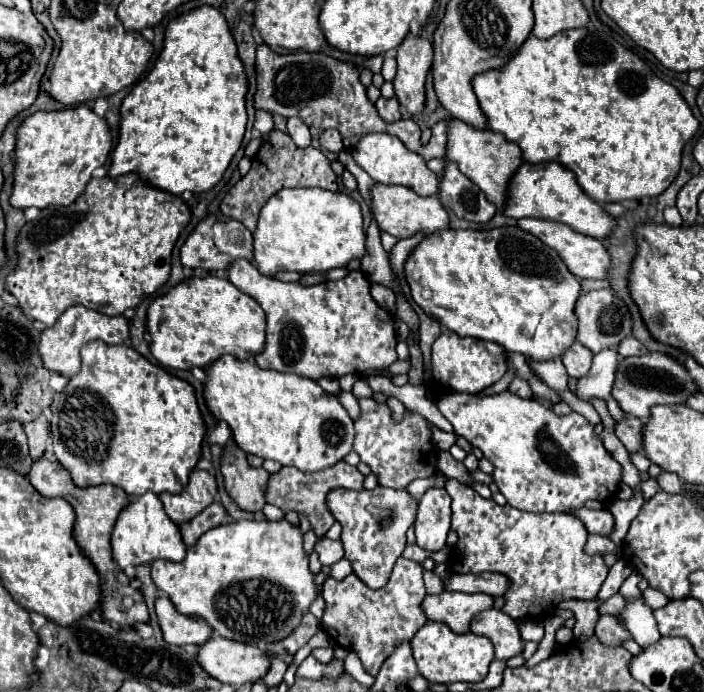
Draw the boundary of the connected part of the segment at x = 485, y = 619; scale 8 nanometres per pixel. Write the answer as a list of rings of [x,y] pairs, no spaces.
[[[495,608],[479,612],[475,620],[471,620],[469,630],[473,634],[487,636],[493,642],[497,660],[509,660],[511,656],[517,656],[523,652],[525,644],[519,636],[517,622]]]

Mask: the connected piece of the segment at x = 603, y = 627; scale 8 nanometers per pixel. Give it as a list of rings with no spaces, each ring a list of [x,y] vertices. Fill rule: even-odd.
[[[601,616],[595,626],[595,636],[607,646],[619,646],[623,640],[631,638],[615,616]]]

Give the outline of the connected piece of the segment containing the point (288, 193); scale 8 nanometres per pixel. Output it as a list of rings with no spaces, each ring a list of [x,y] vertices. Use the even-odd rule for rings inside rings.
[[[283,188],[265,202],[259,212],[257,228],[253,230],[253,260],[261,274],[275,276],[281,270],[289,272],[327,272],[347,266],[353,258],[365,256],[365,234],[361,206],[343,192],[329,192],[321,188]]]

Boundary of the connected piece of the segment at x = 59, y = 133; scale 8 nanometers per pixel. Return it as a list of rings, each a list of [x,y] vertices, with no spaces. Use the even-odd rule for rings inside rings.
[[[87,106],[35,112],[23,120],[15,138],[15,172],[9,204],[21,210],[31,206],[69,206],[75,202],[91,180],[91,172],[105,164],[113,146],[105,118],[99,118]]]

